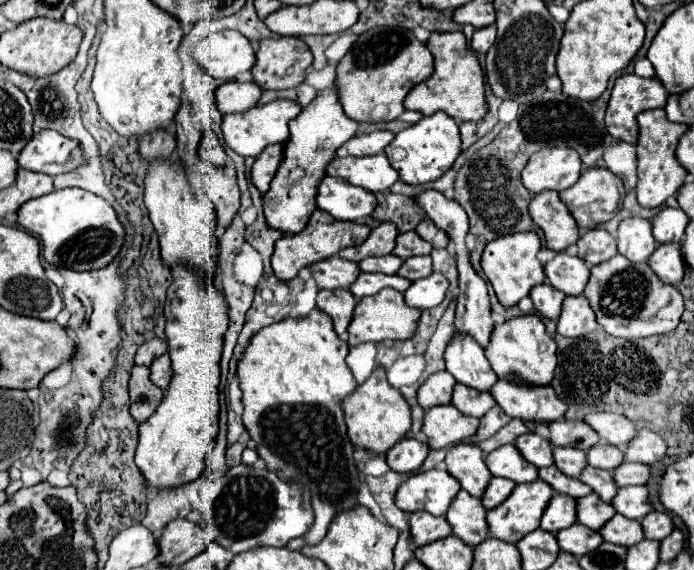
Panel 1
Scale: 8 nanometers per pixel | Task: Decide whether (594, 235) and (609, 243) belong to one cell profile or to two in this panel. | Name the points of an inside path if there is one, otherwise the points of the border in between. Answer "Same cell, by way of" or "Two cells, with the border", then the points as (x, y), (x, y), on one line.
Same cell, by way of (602, 237)

